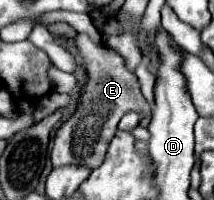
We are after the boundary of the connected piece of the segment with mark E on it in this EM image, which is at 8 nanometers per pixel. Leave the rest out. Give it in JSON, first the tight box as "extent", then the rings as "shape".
{"extent":[52,34,150,168],"shape":[[[78,34],[74,38],[74,46],[84,60],[88,80],[80,90],[78,106],[74,114],[56,130],[54,148],[52,148],[52,166],[66,164],[82,164],[86,168],[98,168],[104,160],[104,150],[112,136],[116,134],[116,126],[126,112],[136,112],[140,118],[150,116],[150,104],[140,92],[140,82],[132,70],[128,70],[126,60],[102,42],[94,42],[88,34]]]}

